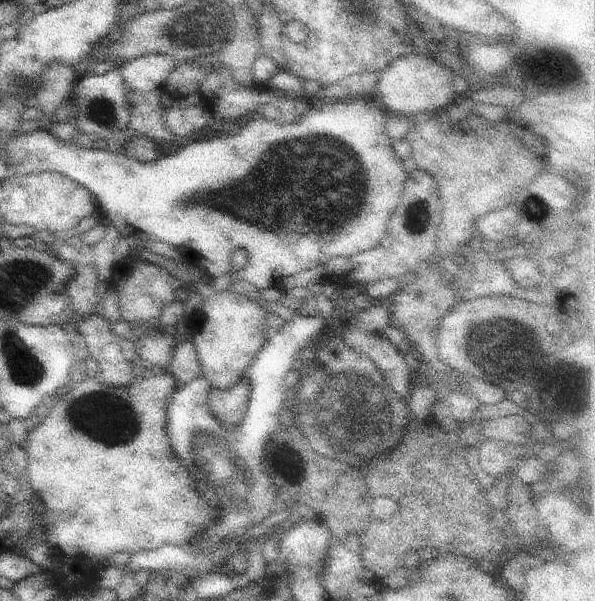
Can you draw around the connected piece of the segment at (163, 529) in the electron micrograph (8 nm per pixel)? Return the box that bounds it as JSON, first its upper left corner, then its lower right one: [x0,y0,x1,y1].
[25,370,219,562]

